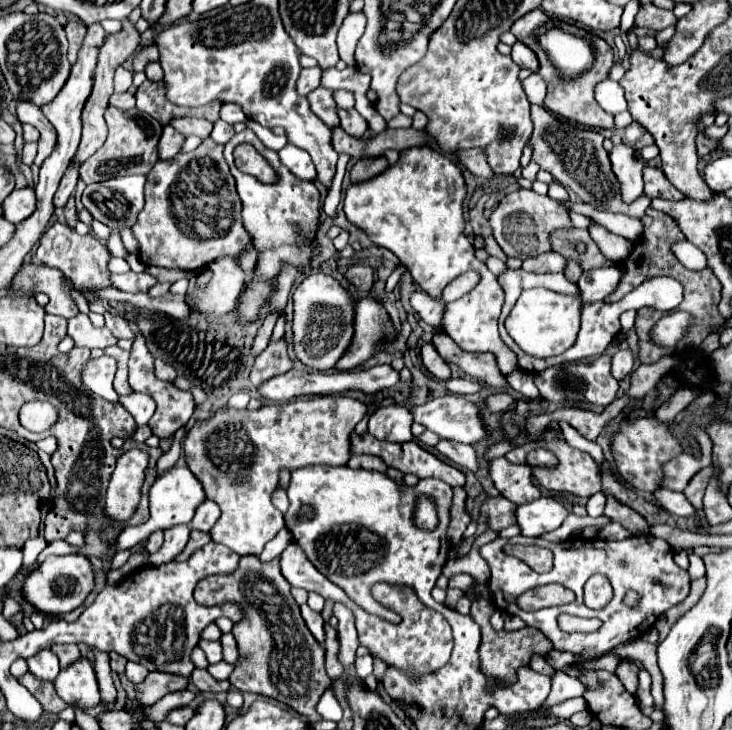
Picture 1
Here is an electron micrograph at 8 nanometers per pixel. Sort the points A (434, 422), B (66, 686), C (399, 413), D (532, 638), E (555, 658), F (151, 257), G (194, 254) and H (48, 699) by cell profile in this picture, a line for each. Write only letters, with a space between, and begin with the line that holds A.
A
B
C
D
E
F G
H

